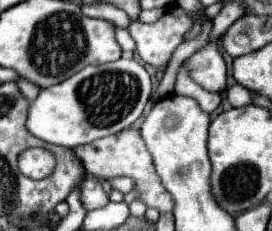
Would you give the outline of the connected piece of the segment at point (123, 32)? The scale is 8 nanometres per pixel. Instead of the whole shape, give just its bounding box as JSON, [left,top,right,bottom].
[116,28,136,51]

